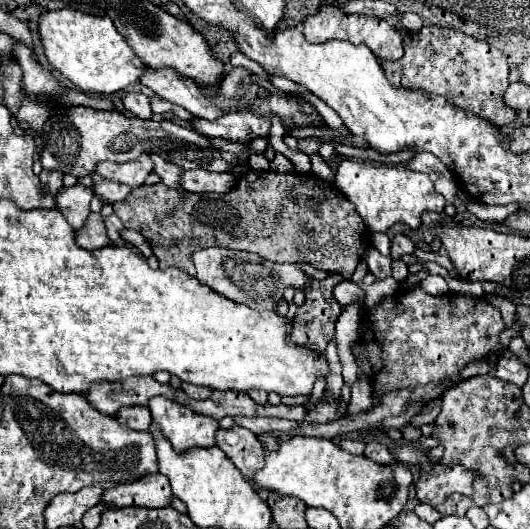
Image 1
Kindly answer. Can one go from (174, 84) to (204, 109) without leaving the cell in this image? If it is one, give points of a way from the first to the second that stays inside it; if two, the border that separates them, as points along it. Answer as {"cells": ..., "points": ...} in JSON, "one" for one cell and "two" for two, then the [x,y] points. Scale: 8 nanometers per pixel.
{"cells":"one","points":[[186,100]]}

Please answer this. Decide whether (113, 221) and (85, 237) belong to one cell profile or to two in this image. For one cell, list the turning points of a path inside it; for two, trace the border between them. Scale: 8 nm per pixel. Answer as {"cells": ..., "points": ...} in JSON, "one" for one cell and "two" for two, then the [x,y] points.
{"cells":"two","points":[[104,218],[107,234],[109,235],[109,238],[111,239],[111,242],[113,244]]}

